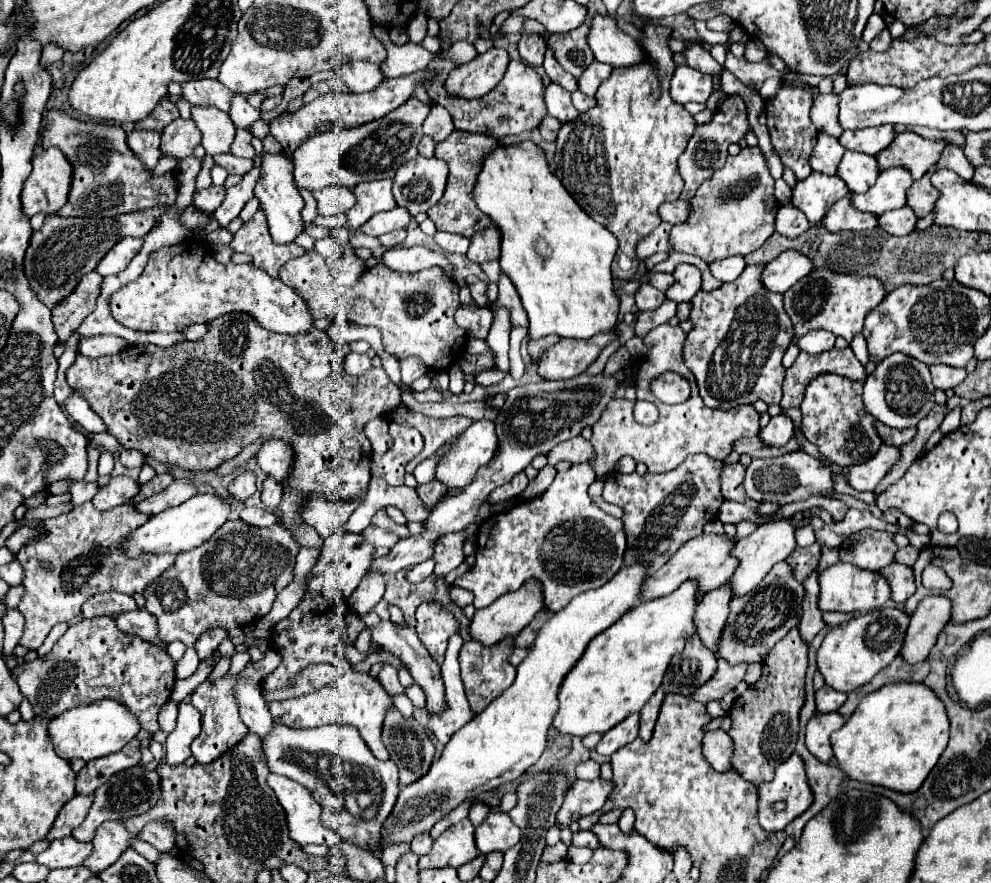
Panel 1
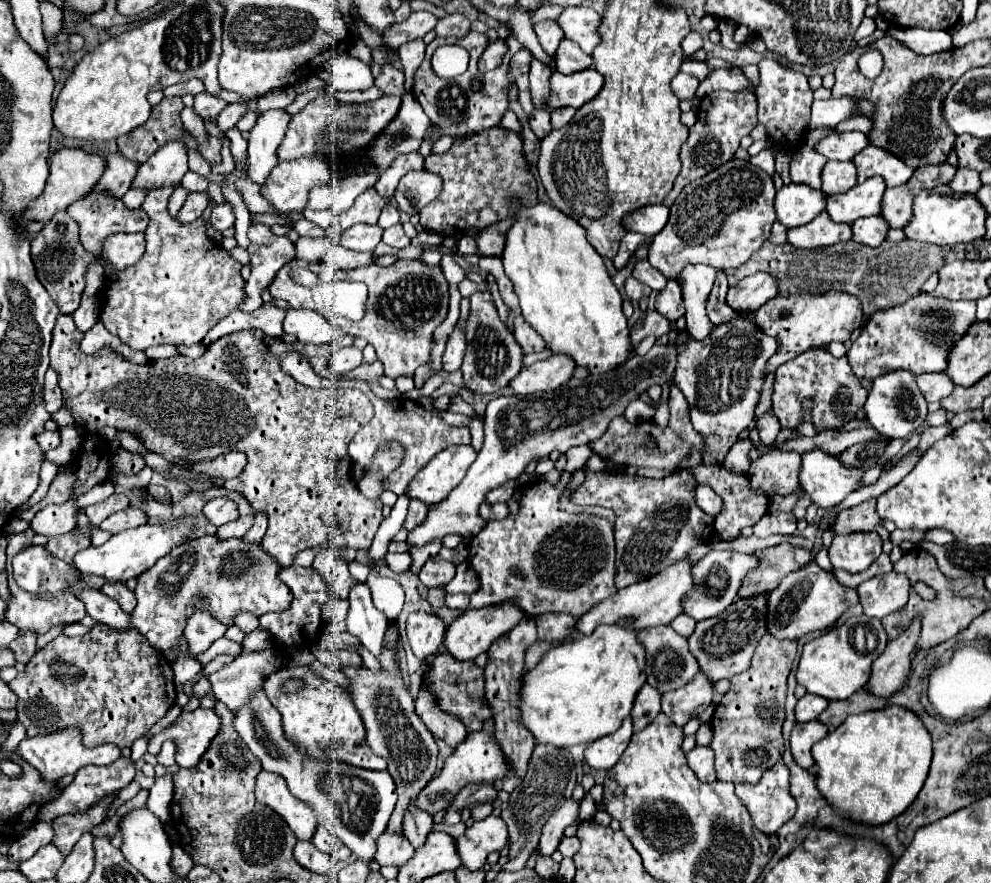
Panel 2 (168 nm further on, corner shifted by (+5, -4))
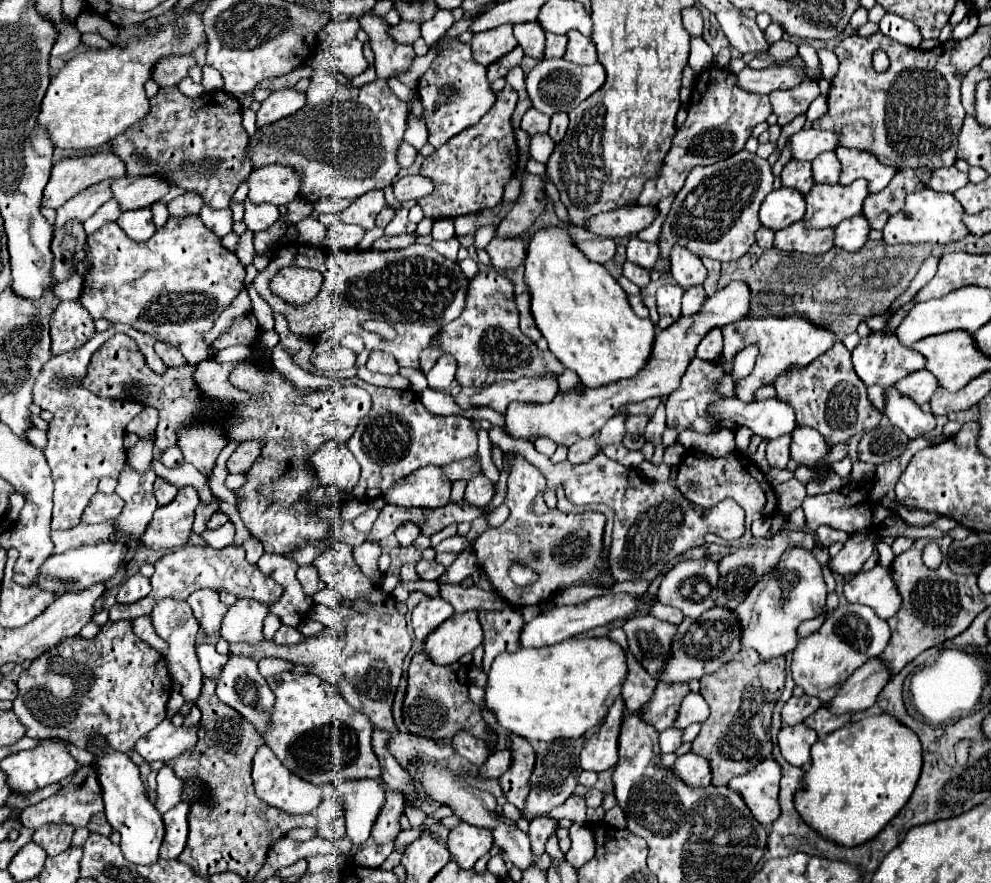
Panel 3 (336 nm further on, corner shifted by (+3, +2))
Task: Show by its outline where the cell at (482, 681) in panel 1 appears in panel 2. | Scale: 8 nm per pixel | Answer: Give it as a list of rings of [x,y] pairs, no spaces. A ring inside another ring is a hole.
[[[439,652],[429,664],[429,672],[425,676],[425,682],[433,696],[439,702],[439,708],[455,718],[459,718],[467,732],[477,732],[483,726],[483,720],[491,718],[491,708],[487,706],[483,698],[483,668],[479,668],[473,660],[471,662],[455,662],[451,654]]]

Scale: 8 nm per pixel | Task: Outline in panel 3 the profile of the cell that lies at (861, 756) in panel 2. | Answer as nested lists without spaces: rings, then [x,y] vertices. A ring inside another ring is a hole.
[[[893,714],[867,716],[827,734],[811,746],[811,770],[805,772],[795,808],[821,836],[855,846],[877,836],[907,804],[921,774],[921,740]]]

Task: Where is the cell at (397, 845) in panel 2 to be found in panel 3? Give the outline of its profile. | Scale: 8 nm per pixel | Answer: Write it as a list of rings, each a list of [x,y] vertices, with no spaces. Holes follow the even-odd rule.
[[[387,788],[387,802],[381,810],[381,816],[373,824],[373,832],[371,832],[371,838],[375,840],[375,844],[389,844],[397,838],[397,834],[401,832],[399,818],[403,814],[403,808],[405,806],[403,806],[401,794],[397,796],[397,792]]]

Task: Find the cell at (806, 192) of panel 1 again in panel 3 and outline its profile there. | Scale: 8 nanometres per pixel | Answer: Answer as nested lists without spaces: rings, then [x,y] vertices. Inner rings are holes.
[[[793,188],[773,190],[761,204],[759,220],[771,230],[787,228],[805,216],[805,194],[793,192]]]

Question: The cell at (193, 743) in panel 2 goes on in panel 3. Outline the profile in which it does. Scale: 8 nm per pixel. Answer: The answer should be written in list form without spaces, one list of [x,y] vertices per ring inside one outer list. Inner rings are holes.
[[[165,718],[159,726],[155,726],[147,736],[143,736],[135,744],[135,750],[147,762],[173,760],[173,758],[189,752],[189,748],[193,748],[193,744],[197,744],[199,728],[201,728],[201,724],[175,726],[169,718]]]

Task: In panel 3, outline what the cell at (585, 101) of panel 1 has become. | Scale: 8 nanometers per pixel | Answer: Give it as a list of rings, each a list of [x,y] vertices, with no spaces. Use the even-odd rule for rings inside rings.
[[[559,112],[559,114],[553,114],[551,116],[551,126],[549,126],[549,134],[555,142],[559,142],[563,136],[565,136],[565,130],[567,130],[567,124],[569,124],[569,118],[565,112]]]

